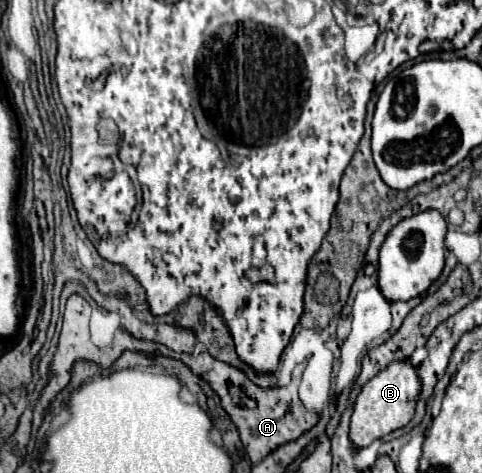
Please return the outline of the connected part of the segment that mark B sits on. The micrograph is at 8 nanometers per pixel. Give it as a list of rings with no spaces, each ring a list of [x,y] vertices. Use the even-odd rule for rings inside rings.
[[[393,362],[385,370],[381,370],[375,378],[371,378],[359,392],[353,414],[351,414],[351,424],[349,424],[349,438],[357,448],[369,446],[373,440],[405,426],[415,412],[417,396],[419,396],[421,384],[417,378],[417,370],[409,366],[407,362]]]

